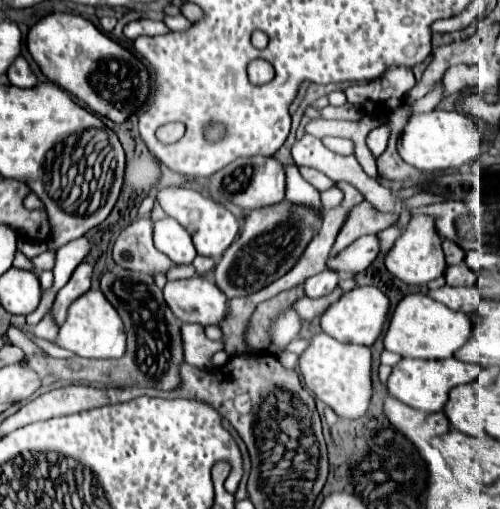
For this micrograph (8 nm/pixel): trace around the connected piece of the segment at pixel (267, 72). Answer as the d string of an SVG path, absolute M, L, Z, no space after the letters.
M256 59L254 63L248 65L248 77L252 85L264 85L274 79L274 67L266 63L264 59Z

